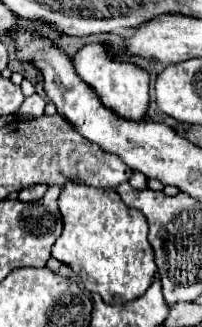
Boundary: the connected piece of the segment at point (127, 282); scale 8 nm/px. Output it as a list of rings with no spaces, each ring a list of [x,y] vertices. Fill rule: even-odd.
[[[69,180],[61,188],[59,210],[63,216],[63,234],[57,238],[53,246],[53,258],[69,264],[73,272],[81,278],[85,288],[89,292],[101,294],[101,298],[107,304],[123,304],[143,296],[145,290],[151,286],[153,276],[157,272],[157,266],[153,262],[153,248],[147,242],[149,226],[147,226],[145,214],[141,214],[135,208],[123,206],[121,198],[109,198],[107,190],[99,190],[89,184],[73,182],[73,180]]]

